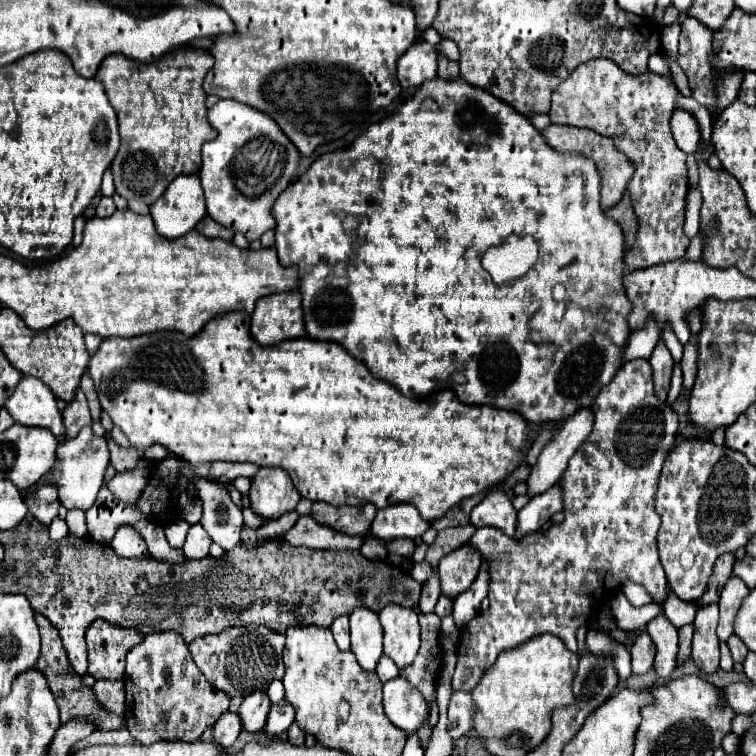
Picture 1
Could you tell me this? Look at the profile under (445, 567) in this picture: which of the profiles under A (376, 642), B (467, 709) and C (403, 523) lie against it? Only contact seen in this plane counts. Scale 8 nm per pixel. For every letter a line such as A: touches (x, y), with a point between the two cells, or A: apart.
A: apart
B: apart
C: apart

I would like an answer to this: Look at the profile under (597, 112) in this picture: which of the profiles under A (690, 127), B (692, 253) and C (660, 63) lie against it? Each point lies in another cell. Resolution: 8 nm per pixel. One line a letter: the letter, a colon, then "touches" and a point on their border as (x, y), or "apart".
A: touches (672, 134)
B: touches (685, 249)
C: touches (660, 74)

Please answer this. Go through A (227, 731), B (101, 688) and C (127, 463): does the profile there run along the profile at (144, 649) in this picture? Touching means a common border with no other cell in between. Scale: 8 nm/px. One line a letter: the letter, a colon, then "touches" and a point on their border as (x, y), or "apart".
A: touches (218, 718)
B: touches (125, 697)
C: apart

